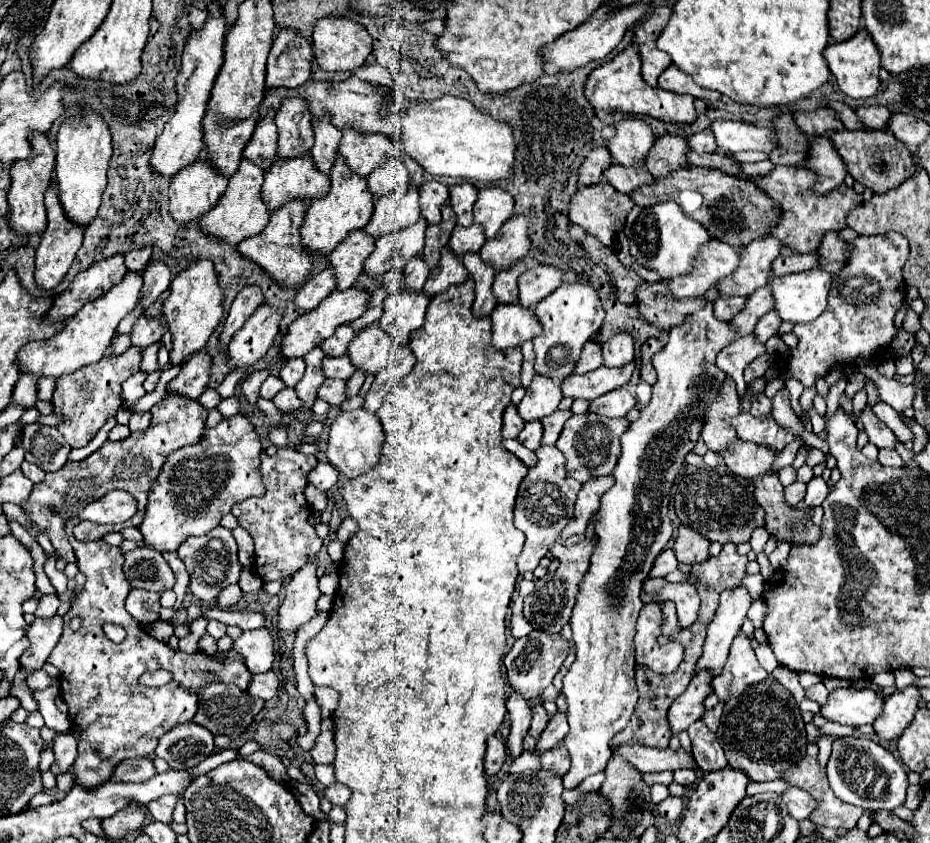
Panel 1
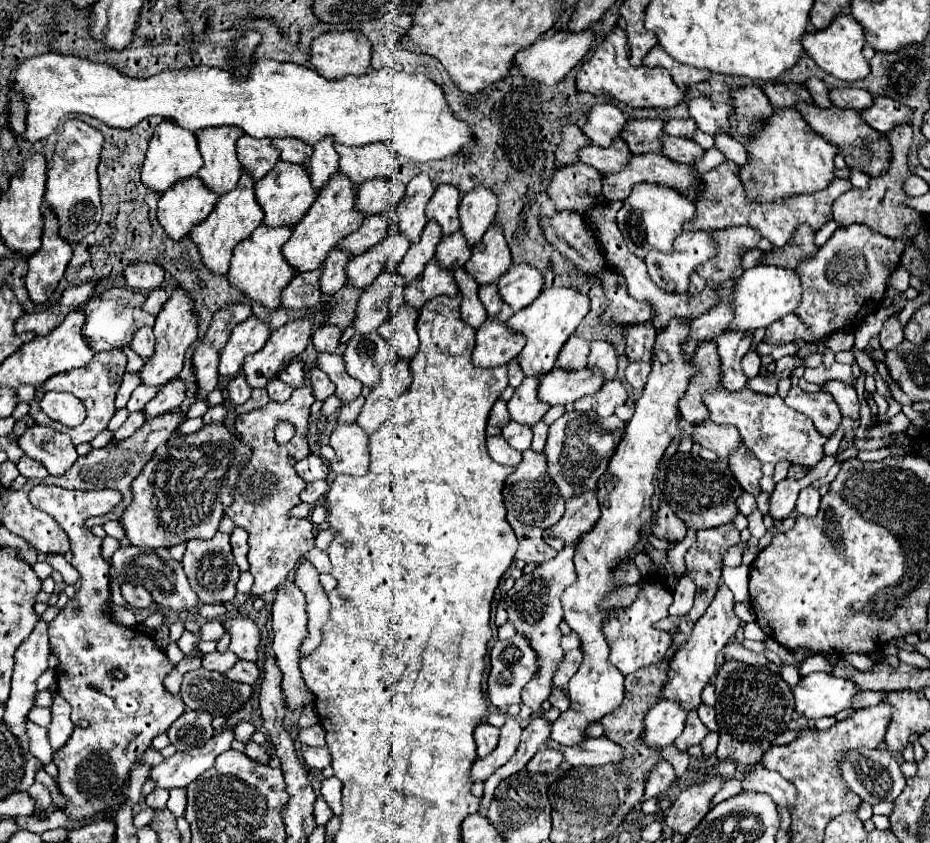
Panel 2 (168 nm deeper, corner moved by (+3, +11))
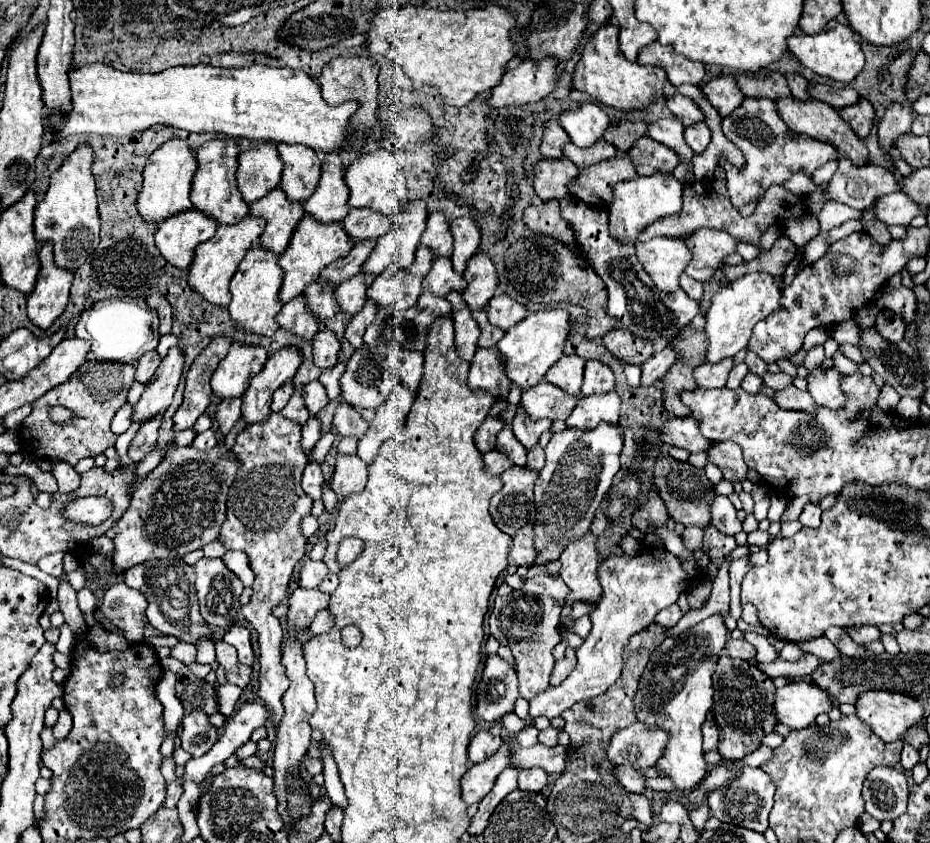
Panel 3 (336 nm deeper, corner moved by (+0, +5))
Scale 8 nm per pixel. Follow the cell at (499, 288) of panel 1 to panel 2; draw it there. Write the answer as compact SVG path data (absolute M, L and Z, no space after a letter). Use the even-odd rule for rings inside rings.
M482 285L478 295L480 295L480 301L484 303L490 317L496 317L500 321L508 321L514 315L514 311L508 309L508 305L504 305L496 285Z

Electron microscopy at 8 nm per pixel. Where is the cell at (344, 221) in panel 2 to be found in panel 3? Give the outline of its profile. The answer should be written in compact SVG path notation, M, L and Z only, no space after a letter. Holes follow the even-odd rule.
M303 215L301 223L297 223L297 227L291 235L289 247L279 257L279 265L285 271L283 285L279 289L279 301L287 303L293 297L301 295L307 285L311 285L313 281L319 279L319 273L325 265L329 265L329 263L341 259L343 255L347 255L351 251L351 247L353 247L353 243L351 243L349 235L343 231L341 223L323 225L323 223L317 223L315 219L311 219L311 215Z

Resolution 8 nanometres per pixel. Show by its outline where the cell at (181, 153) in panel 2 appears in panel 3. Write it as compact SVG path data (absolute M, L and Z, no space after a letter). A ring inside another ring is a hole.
M173 139L163 143L155 155L147 159L145 171L143 171L143 189L137 197L137 211L147 223L161 223L177 213L189 211L193 205L189 201L189 189L191 189L191 179L197 171L195 155L187 147L185 141Z

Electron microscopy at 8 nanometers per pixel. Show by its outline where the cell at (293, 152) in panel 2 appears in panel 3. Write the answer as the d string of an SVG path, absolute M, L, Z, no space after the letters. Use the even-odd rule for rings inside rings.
M280 143L277 150L283 159L283 175L279 189L289 201L307 201L315 193L321 177L319 153L299 144Z

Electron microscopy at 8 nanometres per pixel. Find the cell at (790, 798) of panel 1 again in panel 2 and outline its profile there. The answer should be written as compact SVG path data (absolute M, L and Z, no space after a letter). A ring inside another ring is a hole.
M756 767L744 775L742 783L744 791L768 793L774 801L784 801L784 807L790 807L790 803L796 801L796 787L788 779L780 777L776 771Z

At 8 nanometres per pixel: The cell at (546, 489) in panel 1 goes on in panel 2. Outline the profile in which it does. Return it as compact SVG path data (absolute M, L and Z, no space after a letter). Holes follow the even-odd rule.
M532 449L522 453L524 459L522 463L516 467L516 471L506 479L504 485L504 505L508 511L508 523L512 525L516 537L518 537L518 551L516 551L516 559L522 559L526 563L544 563L552 557L556 557L556 551L542 539L544 529L552 527L554 523L560 521L560 517L564 515L564 499L556 497L556 493L552 493L552 479L548 477L548 465L546 465L546 457L544 451L536 453Z

